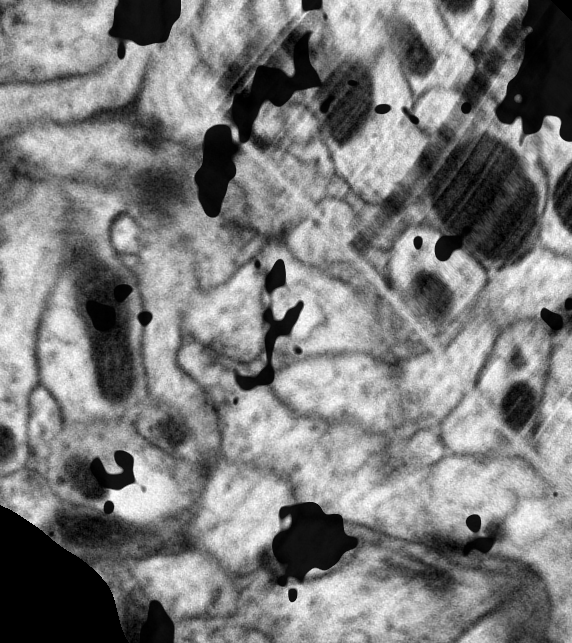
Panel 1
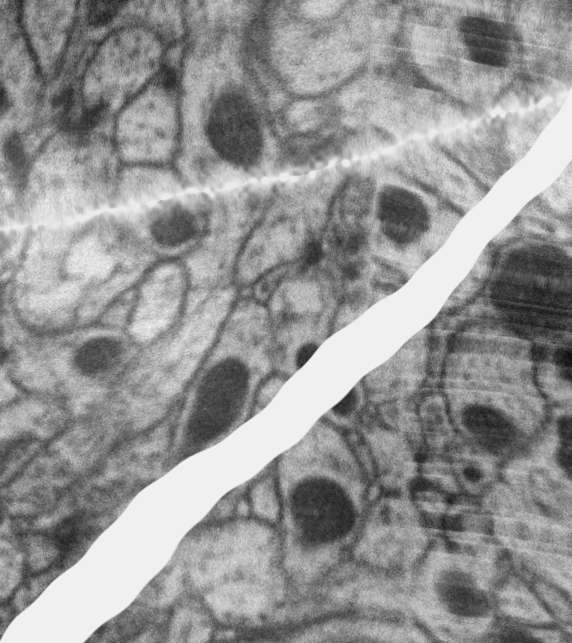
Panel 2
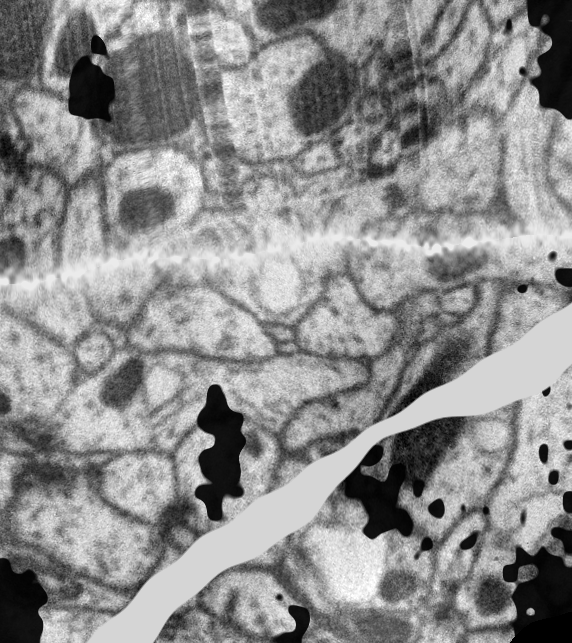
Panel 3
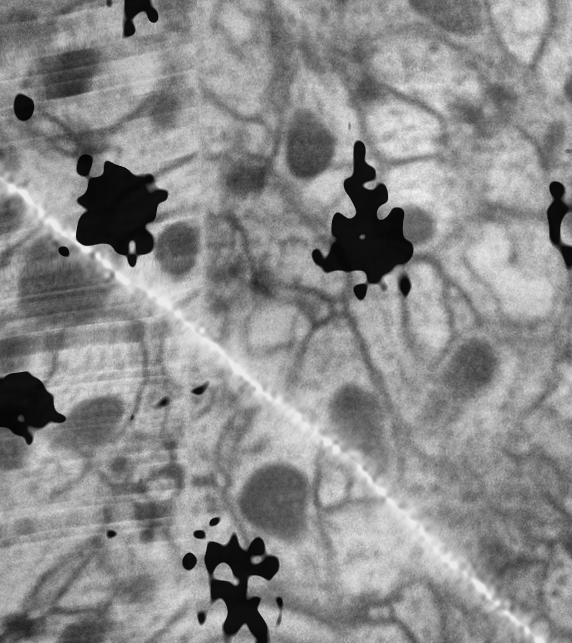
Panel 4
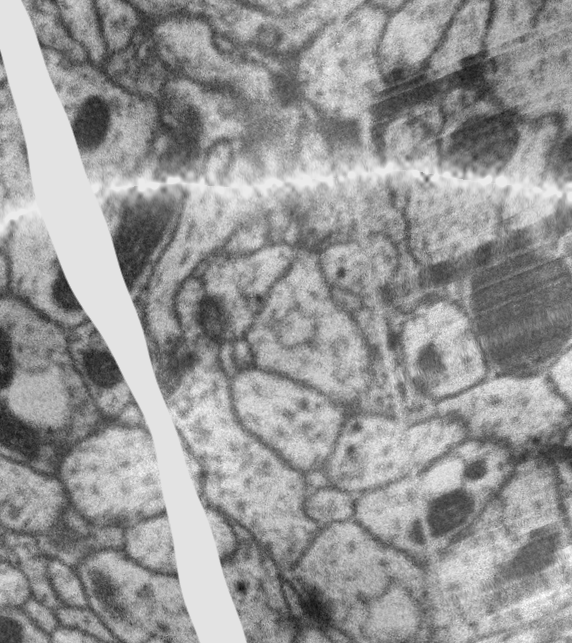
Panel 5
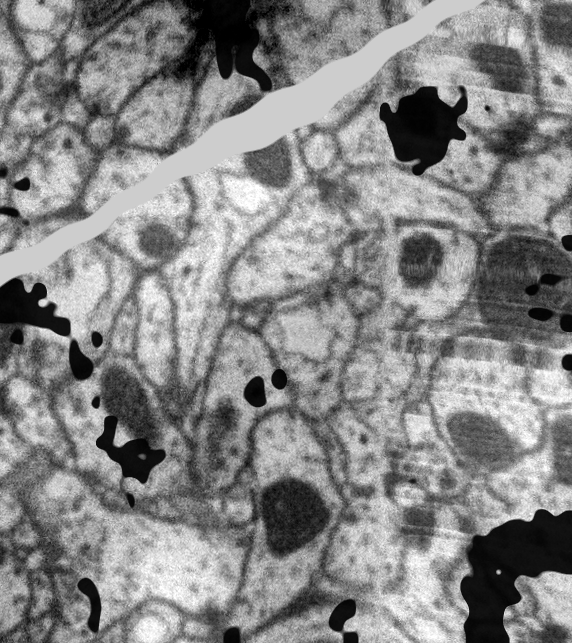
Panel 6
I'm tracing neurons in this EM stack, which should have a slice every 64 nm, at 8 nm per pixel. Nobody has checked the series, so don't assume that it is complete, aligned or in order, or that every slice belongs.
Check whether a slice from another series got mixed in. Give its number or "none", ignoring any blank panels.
none

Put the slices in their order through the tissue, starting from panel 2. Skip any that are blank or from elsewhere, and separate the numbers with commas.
2, 4, 6, 3, 1, 5

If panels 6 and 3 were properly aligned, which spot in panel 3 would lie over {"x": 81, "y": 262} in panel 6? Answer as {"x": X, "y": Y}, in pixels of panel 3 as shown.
{"x": 306, "y": 558}

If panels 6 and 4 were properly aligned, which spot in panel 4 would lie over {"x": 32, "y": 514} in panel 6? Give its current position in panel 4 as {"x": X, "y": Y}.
{"x": 553, "y": 502}

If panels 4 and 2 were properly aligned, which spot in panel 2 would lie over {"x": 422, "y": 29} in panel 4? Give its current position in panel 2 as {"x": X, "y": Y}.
{"x": 124, "y": 20}

